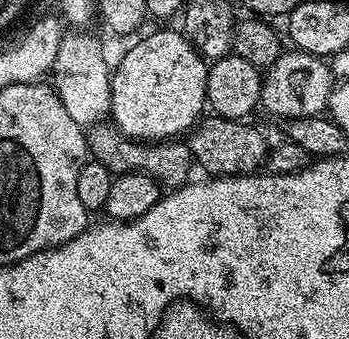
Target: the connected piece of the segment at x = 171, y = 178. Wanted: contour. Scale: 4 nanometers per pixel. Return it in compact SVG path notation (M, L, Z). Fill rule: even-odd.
M101 122L87 129L88 146L91 159L97 160L106 170L113 174L137 172L154 179L164 190L175 190L189 183L188 176L194 169L192 151L183 139L173 138L159 142L131 140L125 132L120 131L112 122Z

